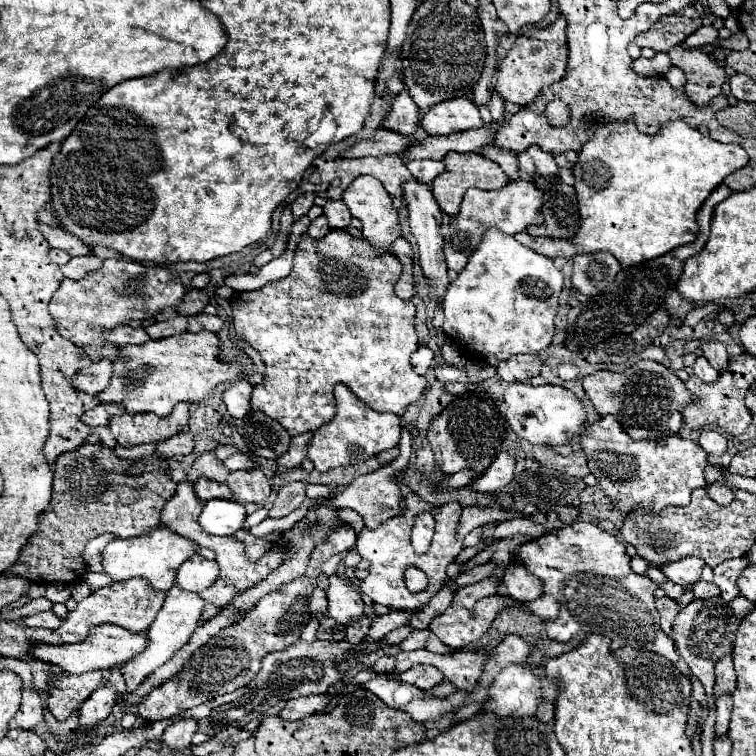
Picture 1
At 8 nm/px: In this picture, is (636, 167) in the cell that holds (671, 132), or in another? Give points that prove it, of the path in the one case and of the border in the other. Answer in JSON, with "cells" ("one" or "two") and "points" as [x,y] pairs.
{"cells":"one","points":[[634,166]]}

